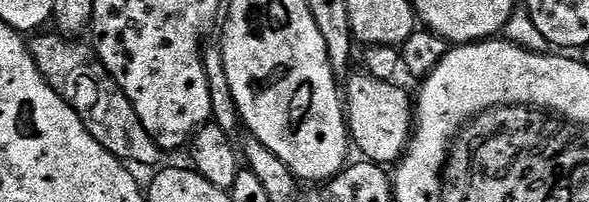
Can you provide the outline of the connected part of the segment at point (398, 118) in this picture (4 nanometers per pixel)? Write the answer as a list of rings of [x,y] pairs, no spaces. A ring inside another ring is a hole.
[[[360,73],[360,75],[355,75],[355,76],[353,75],[354,74],[352,74],[350,78],[346,80],[346,82],[348,81],[347,87],[345,83],[345,114],[347,116],[347,130],[349,132],[350,142],[353,144],[354,150],[356,147],[356,149],[359,150],[361,154],[363,154],[360,156],[362,156],[362,158],[366,160],[366,162],[377,163],[380,165],[394,165],[398,163],[400,159],[403,158],[407,150],[407,145],[408,143],[411,142],[411,132],[413,130],[413,99],[412,99],[412,96],[410,99],[410,97],[407,96],[406,93],[403,92],[402,89],[398,87],[397,85],[398,82],[388,81],[386,79],[378,79],[377,77],[373,77],[372,75],[368,75],[366,73]]]

